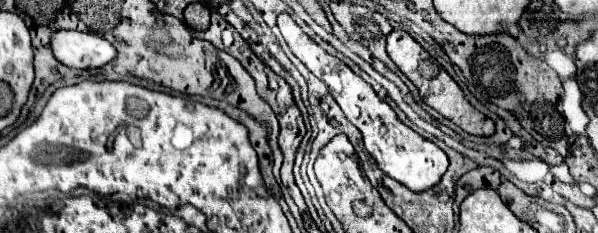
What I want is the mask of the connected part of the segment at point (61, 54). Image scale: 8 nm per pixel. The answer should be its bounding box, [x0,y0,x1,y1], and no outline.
[52,31,116,69]

